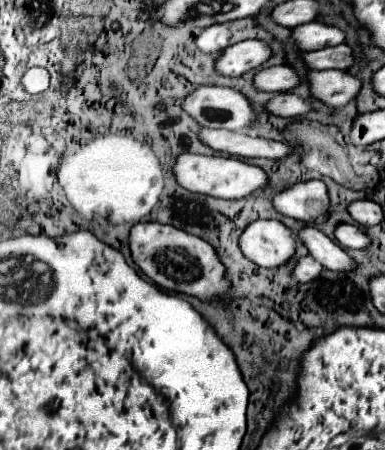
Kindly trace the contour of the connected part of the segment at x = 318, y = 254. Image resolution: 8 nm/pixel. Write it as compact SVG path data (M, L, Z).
M307 226L301 232L301 238L303 238L305 246L309 248L309 254L315 260L319 260L321 264L325 264L327 270L355 272L359 268L359 264L349 256L349 252L345 248L341 248L335 240L331 240L329 236L325 236L315 226Z

